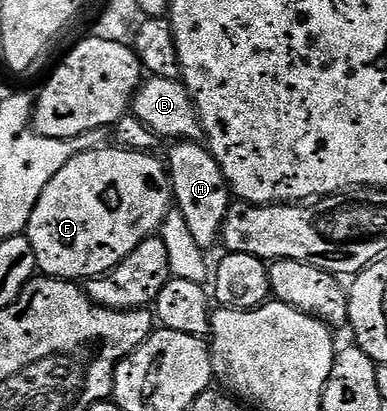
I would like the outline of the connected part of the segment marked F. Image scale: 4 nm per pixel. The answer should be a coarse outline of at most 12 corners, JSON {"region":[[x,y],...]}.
{"region":[[104,145],[42,189],[26,234],[95,279],[174,207],[163,158]]}

